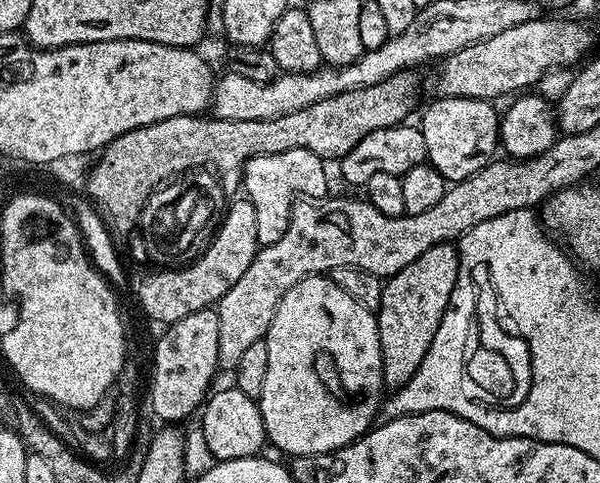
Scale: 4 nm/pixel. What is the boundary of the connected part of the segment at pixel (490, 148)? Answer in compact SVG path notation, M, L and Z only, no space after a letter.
M438 97L422 113L420 128L426 144L426 161L440 175L446 177L447 182L463 181L471 177L495 160L500 149L500 113L493 109L490 101L468 99L467 97Z

